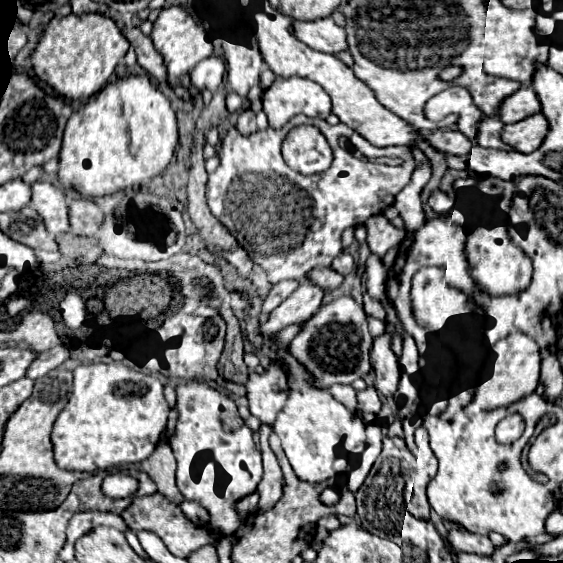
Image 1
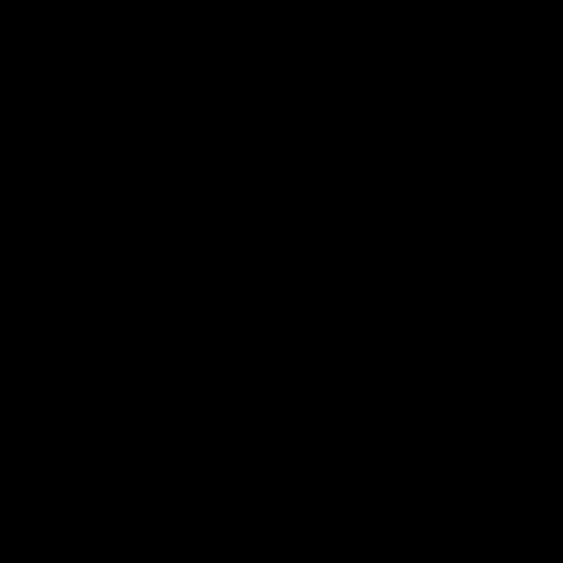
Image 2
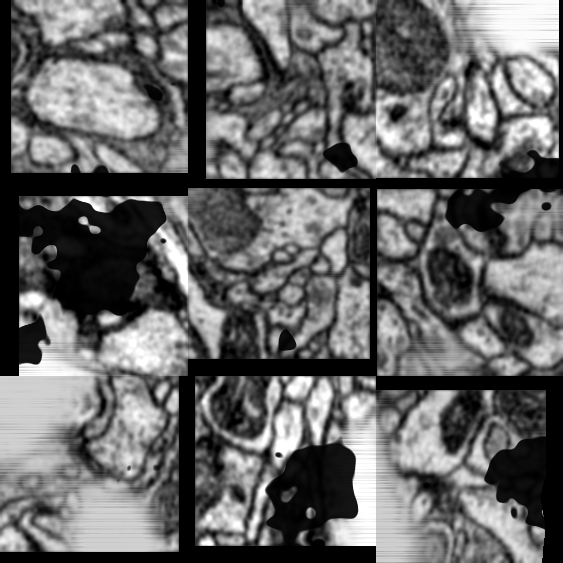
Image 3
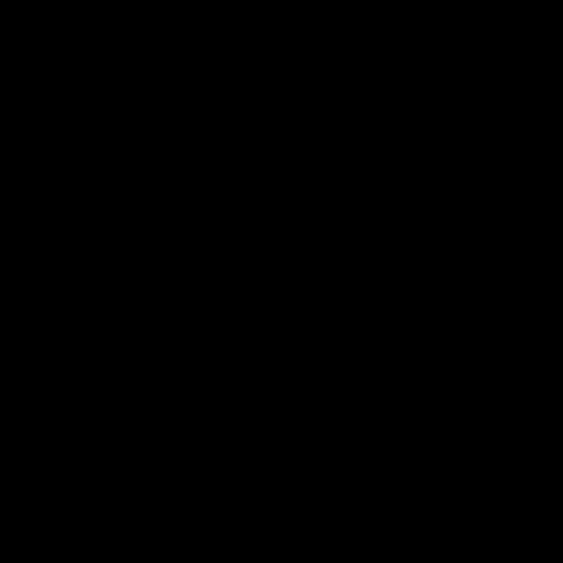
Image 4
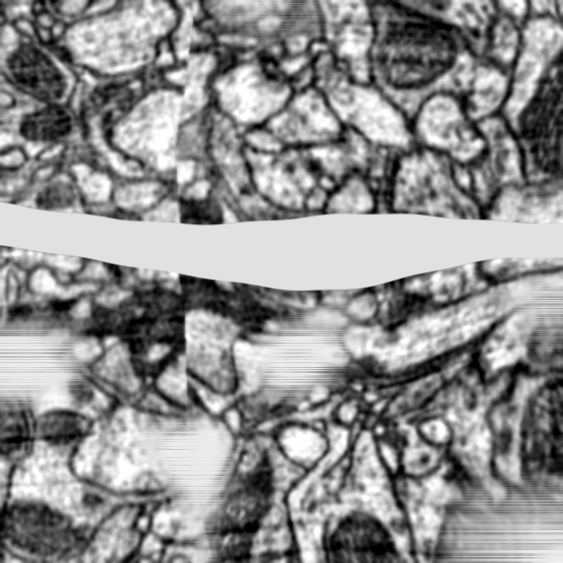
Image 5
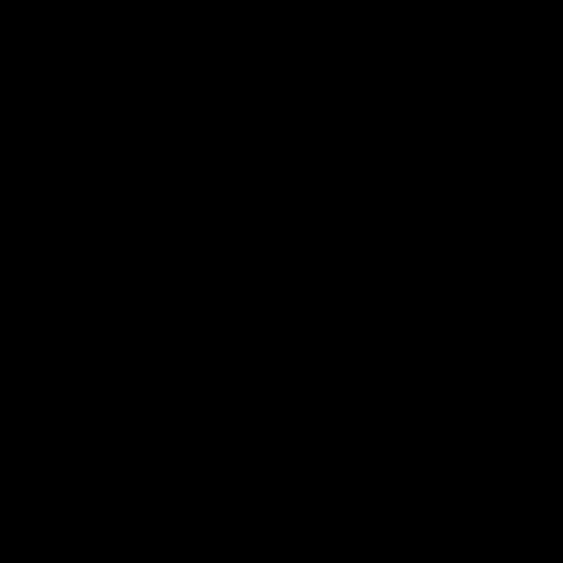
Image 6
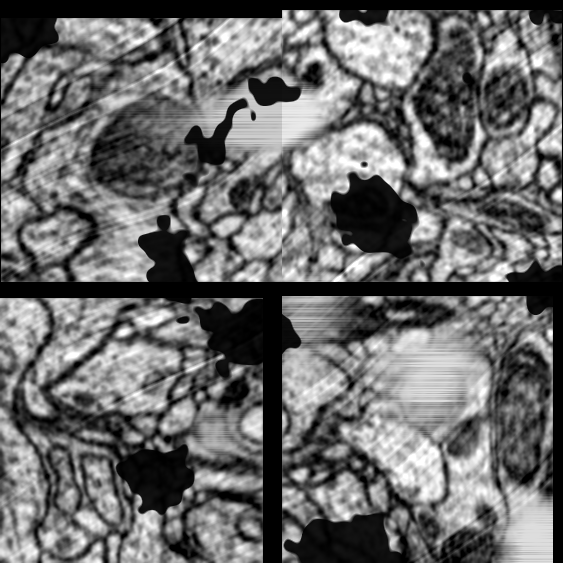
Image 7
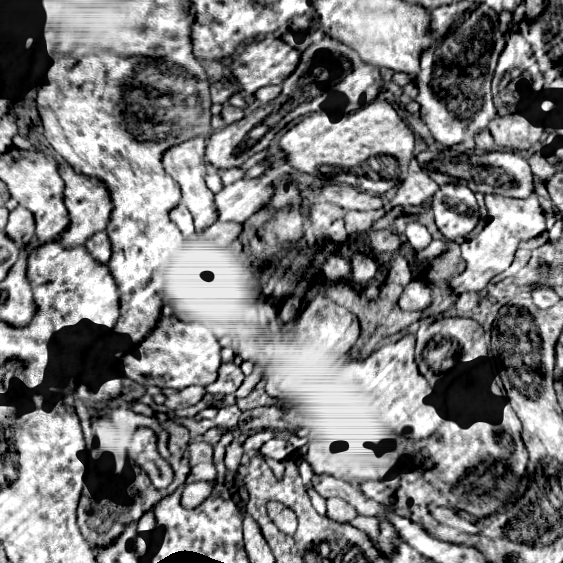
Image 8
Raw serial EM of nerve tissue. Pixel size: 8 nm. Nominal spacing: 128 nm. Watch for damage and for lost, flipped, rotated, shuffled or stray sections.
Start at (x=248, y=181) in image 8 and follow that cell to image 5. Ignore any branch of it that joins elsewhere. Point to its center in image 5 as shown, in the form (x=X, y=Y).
(x=250, y=93)

